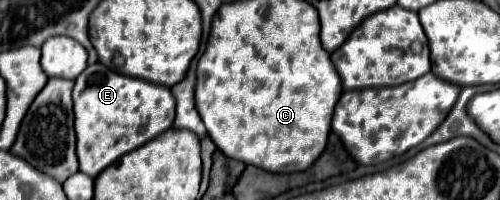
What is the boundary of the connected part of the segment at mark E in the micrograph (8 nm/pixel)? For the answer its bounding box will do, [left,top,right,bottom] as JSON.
[72,63,175,179]

